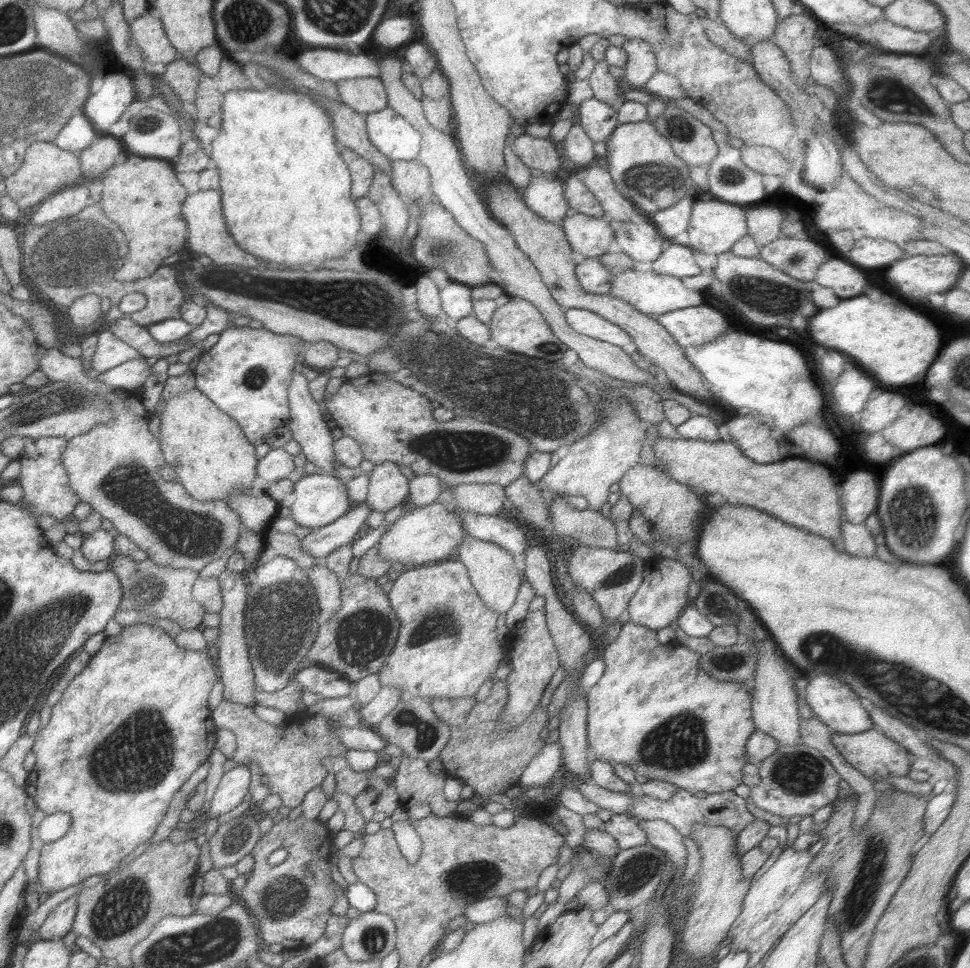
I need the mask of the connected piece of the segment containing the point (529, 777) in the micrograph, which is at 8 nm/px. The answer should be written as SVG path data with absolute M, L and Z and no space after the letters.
M545 744L545 748L535 754L535 758L531 758L529 766L523 770L521 778L517 780L519 788L541 788L541 786L549 786L553 780L553 774L561 768L563 764L563 756L561 756L561 746L557 744Z

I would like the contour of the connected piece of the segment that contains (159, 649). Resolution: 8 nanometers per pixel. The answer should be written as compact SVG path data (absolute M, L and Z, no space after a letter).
M135 624L135 626L125 626L119 634L115 636L107 636L103 646L99 648L99 652L95 656L91 656L89 664L69 682L69 686L63 690L63 696L59 698L59 702L53 706L51 710L51 720L47 726L43 726L33 742L33 754L37 758L35 768L29 772L27 782L25 782L25 792L33 798L33 802L37 804L37 808L45 814L53 814L53 812L67 812L71 816L71 824L65 836L61 836L59 840L47 842L45 846L39 848L39 882L41 882L41 892L51 890L51 894L55 894L57 890L65 890L69 886L75 886L79 882L93 882L105 874L113 874L123 862L127 862L131 858L131 852L137 846L143 846L145 842L151 840L151 836L155 834L157 826L163 822L169 804L173 800L173 796L179 792L179 788L183 784L187 784L187 780L191 778L191 774L203 766L213 750L215 744L215 724L211 718L211 708L207 708L207 696L211 692L211 686L217 682L219 678L215 676L215 668L211 664L211 660L207 658L207 650L185 650L181 646L175 644L175 640L159 626L147 626L147 624Z

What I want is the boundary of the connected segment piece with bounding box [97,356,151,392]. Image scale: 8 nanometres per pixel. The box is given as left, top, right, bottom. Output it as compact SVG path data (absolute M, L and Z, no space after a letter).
M139 356L135 360L127 360L115 368L111 368L107 374L99 374L99 382L107 384L109 390L137 390L143 386L145 378L151 374L151 366L145 362L147 358Z

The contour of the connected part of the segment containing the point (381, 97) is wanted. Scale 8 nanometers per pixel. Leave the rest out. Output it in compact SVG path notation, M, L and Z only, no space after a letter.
M357 78L335 82L339 100L359 116L387 108L387 92L379 78Z

